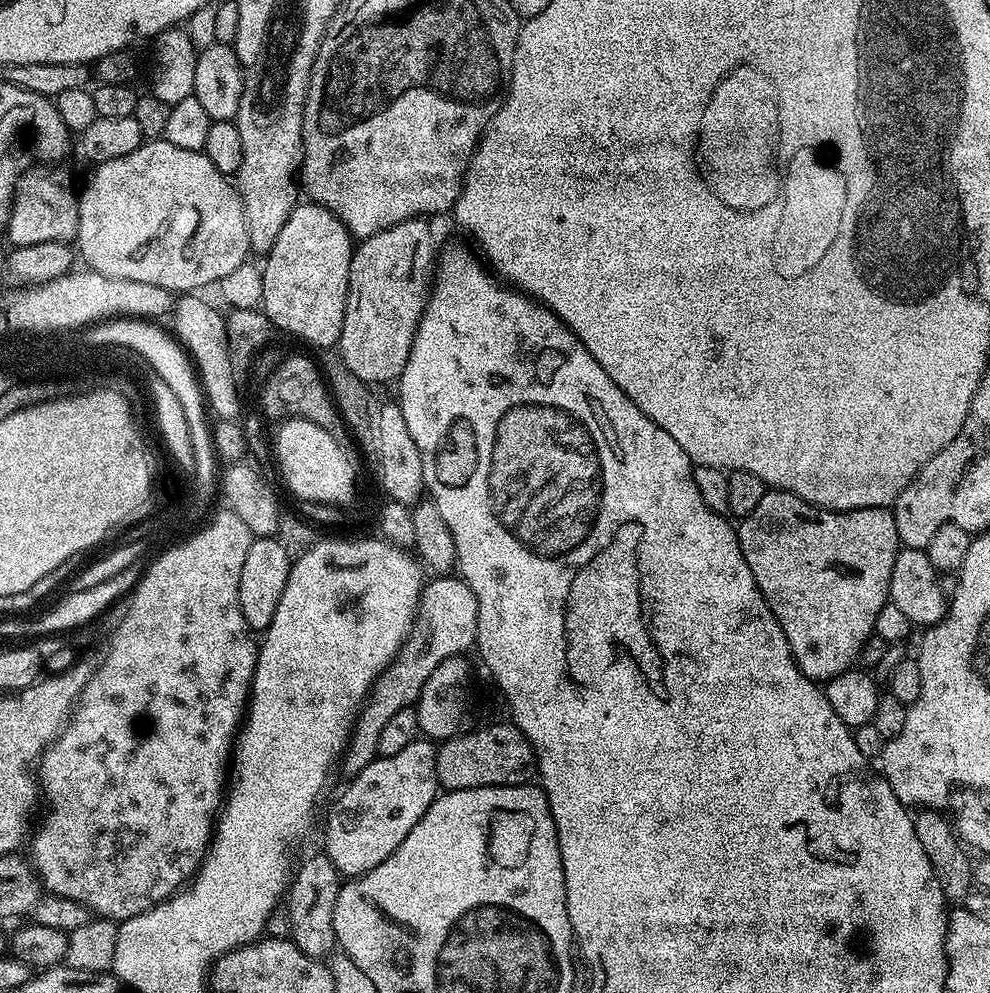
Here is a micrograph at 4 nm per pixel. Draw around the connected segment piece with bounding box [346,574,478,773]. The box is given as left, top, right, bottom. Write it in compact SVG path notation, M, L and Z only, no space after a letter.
M440 574L425 583L412 632L404 641L396 659L376 680L352 728L346 760L352 763L353 773L361 772L371 760L377 759L378 737L387 720L393 714L398 714L398 710L413 707L420 699L422 686L426 686L426 678L430 678L430 674L434 674L434 670L438 670L446 658L464 656L467 648L471 649L475 645L477 630L478 602L464 579L456 574Z

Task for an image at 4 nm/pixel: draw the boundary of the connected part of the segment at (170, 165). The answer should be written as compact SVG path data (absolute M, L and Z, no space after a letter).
M166 139L149 140L138 146L134 154L126 154L126 158L114 158L114 162L102 162L95 165L92 177L88 180L84 192L79 193L80 209L78 210L78 234L75 243L78 245L79 255L85 260L87 267L93 272L101 272L110 278L122 278L130 282L150 282L150 286L162 286L173 294L195 293L198 288L204 288L207 284L215 285L226 274L238 270L240 264L249 259L248 231L246 230L246 218L244 207L240 201L240 193L235 183L230 182L229 177L222 175L210 162L210 158L203 151L191 152L182 150L182 146L174 146Z

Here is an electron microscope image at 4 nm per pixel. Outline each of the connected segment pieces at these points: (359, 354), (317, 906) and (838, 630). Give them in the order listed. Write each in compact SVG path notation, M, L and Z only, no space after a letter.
M424 218L403 220L402 222L398 222L398 226L390 226L378 234L363 237L355 245L352 253L350 278L348 279L348 297L346 298L346 314L342 318L342 334L340 335L340 343L338 345L338 355L341 360L344 360L346 366L350 368L351 373L356 375L360 381L363 381L368 386L388 384L391 380L392 383L399 381L402 370L406 370L406 362L410 358L410 346L414 342L414 334L418 330L418 322L422 318L424 308L428 304L430 285L434 280L434 265L438 260L438 255L436 256L436 240L432 237L432 228L426 221L427 219Z
M326 854L319 855L310 857L301 868L299 865L295 869L286 893L286 908L288 904L292 943L297 944L307 956L324 958L337 947L334 934L334 902L340 893L342 877Z
M779 490L765 491L762 502L754 506L749 516L739 521L736 534L738 542L742 546L742 558L746 558L746 566L750 566L750 574L754 574L754 582L760 593L764 595L764 601L770 606L778 626L782 626L782 634L786 634L786 642L792 651L792 657L796 659L797 666L810 679L817 682L827 682L838 674L849 671L854 661L859 657L862 646L874 634L878 610L889 603L890 578L894 574L894 562L898 558L902 547L898 538L898 526L894 522L894 514L888 508L863 508L862 510L850 510L849 512L828 512L824 508L816 508L808 504L802 498L798 498L789 492Z

